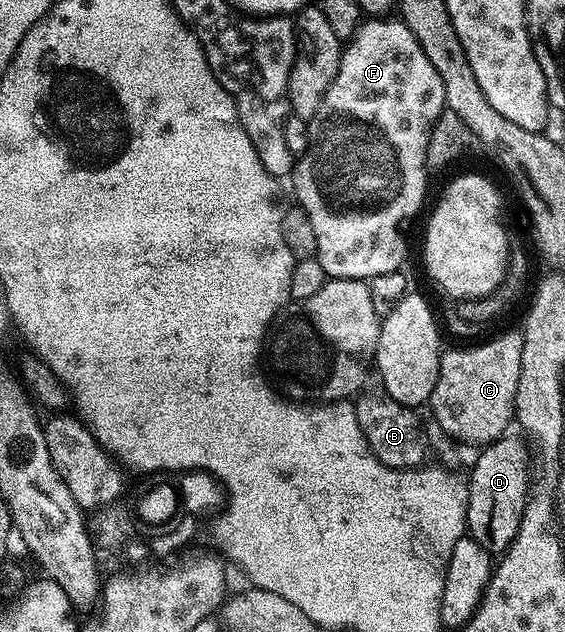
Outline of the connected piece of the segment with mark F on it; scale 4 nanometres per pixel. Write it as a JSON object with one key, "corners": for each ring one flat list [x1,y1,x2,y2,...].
{"corners":[[370,16,359,26,354,37,345,43,340,68,336,72,336,80,332,80,332,88,324,96,320,108,314,118,309,119,310,143,308,152,304,152,294,163,294,194,297,205,304,207,308,212,308,220,312,220,312,228,316,232,317,260,320,268,324,268,327,279,332,278,360,278,369,280,376,276,384,276,384,272,402,270,402,261,406,258,406,238,402,235,402,225,417,212,426,198,426,149,430,143,430,133,436,120,446,109,444,84,440,84,440,76,436,76,436,68,424,56,424,48,416,44,416,36,408,32,406,23,395,20,390,16]]}

